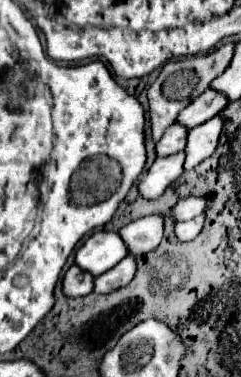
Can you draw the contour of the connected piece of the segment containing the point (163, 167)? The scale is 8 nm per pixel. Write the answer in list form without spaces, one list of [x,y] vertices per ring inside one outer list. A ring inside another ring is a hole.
[[[184,150],[180,154],[170,154],[170,156],[164,156],[164,158],[156,158],[156,162],[150,166],[148,174],[144,174],[140,184],[138,184],[140,194],[148,200],[158,198],[172,182],[176,182],[182,176],[184,158],[186,158]]]

